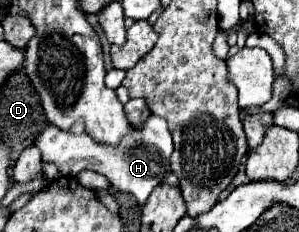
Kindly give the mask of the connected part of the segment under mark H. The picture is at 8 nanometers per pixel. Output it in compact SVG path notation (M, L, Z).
M151 114L141 128L131 128L121 138L121 142L115 146L89 138L89 134L85 132L81 122L73 124L71 130L61 130L61 128L49 124L41 132L41 136L37 136L35 146L41 150L41 162L55 164L59 168L61 176L75 178L81 170L99 172L117 190L133 194L139 204L145 204L145 200L149 198L153 188L159 186L161 180L171 172L171 166L169 166L169 158L173 152L171 132L167 128L167 122L155 114Z

